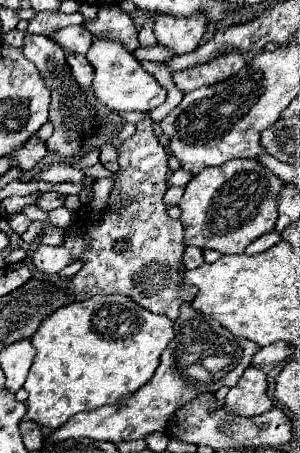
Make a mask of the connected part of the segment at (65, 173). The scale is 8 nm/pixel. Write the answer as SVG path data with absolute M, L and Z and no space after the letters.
M54 164L48 170L44 170L42 174L28 174L30 178L26 180L42 180L42 182L50 182L50 184L58 184L58 182L80 182L84 180L84 172L78 168L72 168L68 164Z

